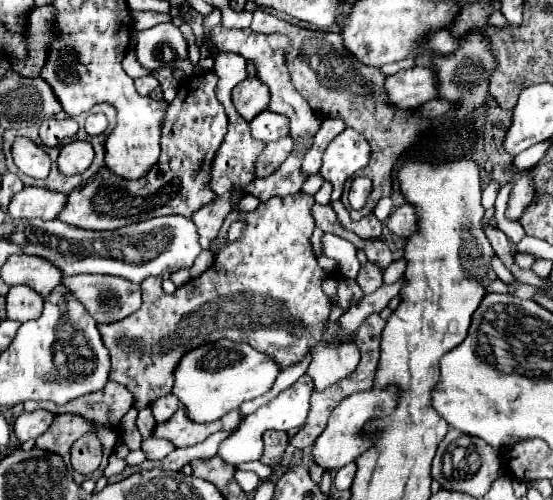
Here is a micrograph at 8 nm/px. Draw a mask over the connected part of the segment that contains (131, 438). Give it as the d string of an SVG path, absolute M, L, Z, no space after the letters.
M129 410L123 418L121 418L121 424L119 424L119 432L121 432L121 438L123 442L129 446L129 448L139 448L141 446L141 432L137 430L135 426L135 418L137 418L137 410Z

